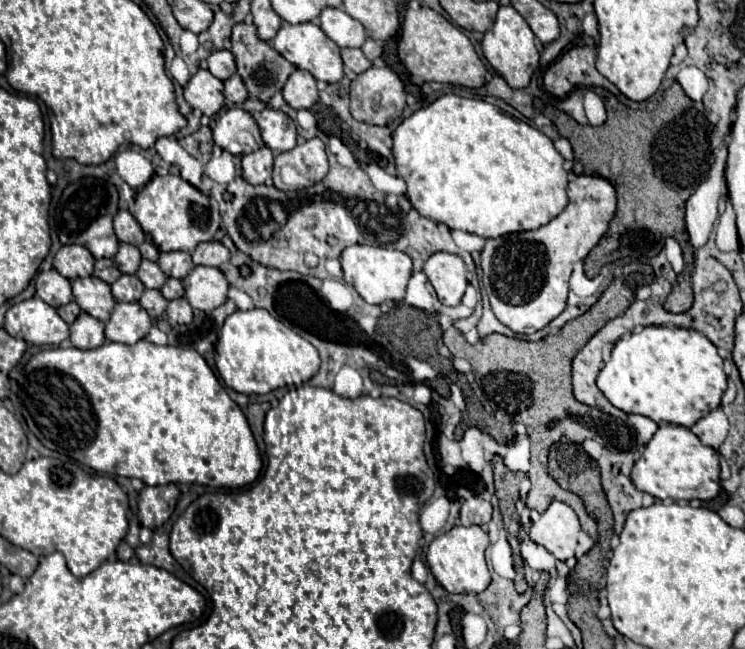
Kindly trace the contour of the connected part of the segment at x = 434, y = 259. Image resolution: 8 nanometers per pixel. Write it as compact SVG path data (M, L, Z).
M436 252L424 262L424 274L428 276L442 304L446 306L460 304L460 298L468 284L466 266L460 256L448 252Z

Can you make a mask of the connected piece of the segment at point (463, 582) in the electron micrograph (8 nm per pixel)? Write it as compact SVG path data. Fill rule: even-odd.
M454 526L452 530L436 536L426 552L428 566L440 586L444 586L450 594L466 594L466 592L482 592L490 584L490 572L484 562L484 550L488 546L488 534L480 526Z

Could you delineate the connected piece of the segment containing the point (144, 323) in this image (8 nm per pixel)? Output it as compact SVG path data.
M118 302L110 320L106 322L106 338L122 344L136 344L152 326L148 312L136 302Z

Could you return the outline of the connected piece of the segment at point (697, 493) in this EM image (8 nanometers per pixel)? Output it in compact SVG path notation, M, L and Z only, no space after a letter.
M662 424L658 428L658 432L652 436L652 440L646 444L640 460L634 464L632 468L632 482L638 490L658 498L658 500L672 500L672 502L690 502L694 498L698 500L712 500L718 490L720 490L720 466L718 466L718 452L710 446L704 446L692 432L690 428L684 426L676 426L676 424Z

